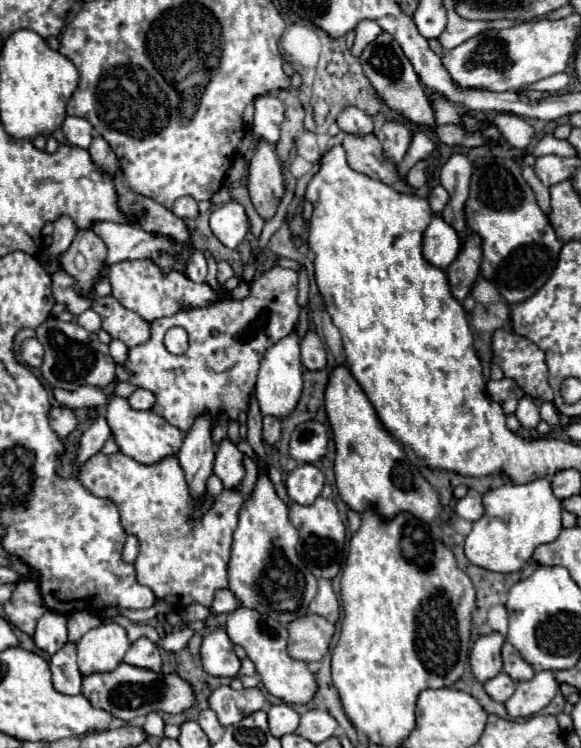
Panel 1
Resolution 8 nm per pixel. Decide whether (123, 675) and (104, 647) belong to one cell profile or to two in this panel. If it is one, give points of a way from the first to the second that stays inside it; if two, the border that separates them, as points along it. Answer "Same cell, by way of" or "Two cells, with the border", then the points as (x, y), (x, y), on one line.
Two cells, with the border (83, 675), (93, 674), (94, 672), (111, 672), (112, 670), (115, 670), (118, 667), (118, 664), (121, 664), (123, 661)

